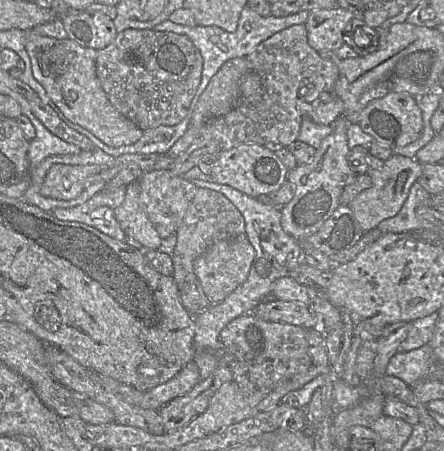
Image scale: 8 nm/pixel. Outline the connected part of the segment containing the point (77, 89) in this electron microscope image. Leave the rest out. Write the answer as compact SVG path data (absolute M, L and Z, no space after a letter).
M33 29L24 30L24 45L29 54L34 78L63 114L98 137L110 147L131 145L143 130L122 115L110 102L96 72L97 51L65 38L42 36Z

